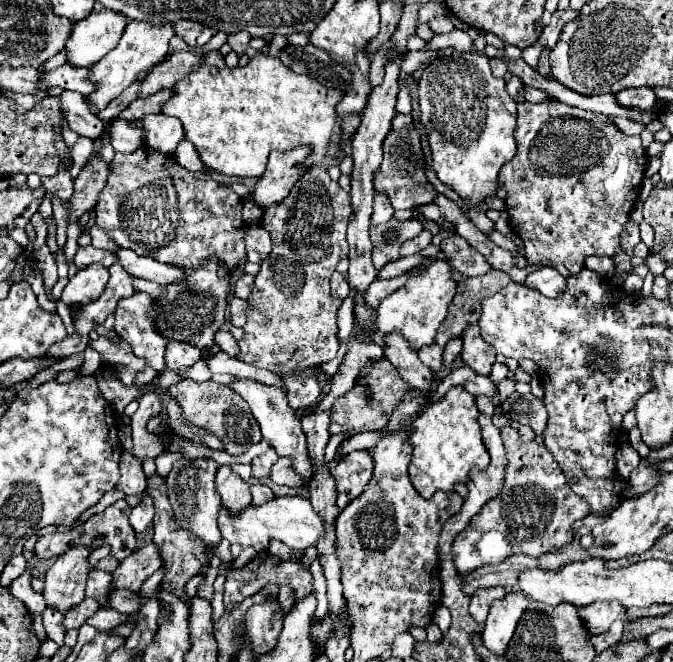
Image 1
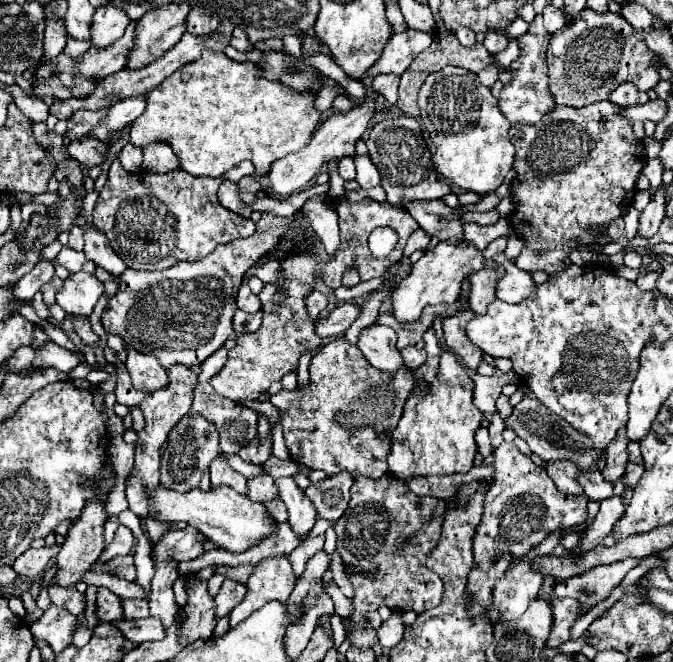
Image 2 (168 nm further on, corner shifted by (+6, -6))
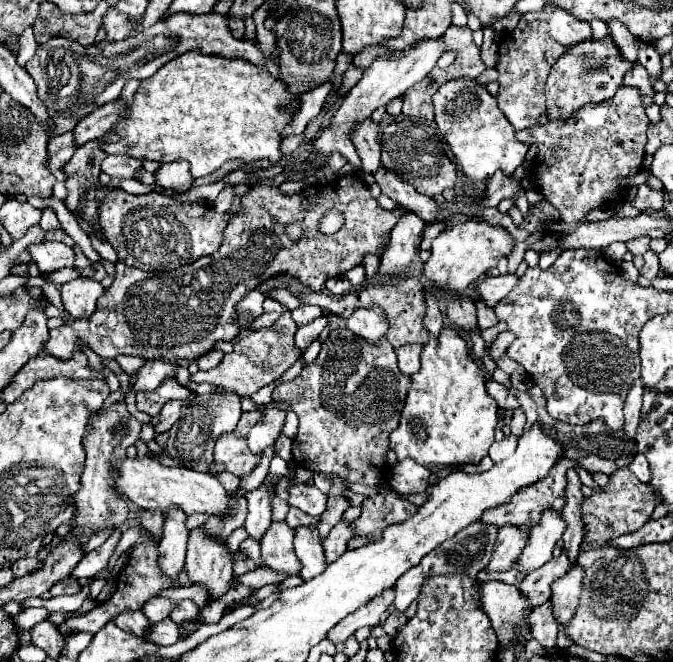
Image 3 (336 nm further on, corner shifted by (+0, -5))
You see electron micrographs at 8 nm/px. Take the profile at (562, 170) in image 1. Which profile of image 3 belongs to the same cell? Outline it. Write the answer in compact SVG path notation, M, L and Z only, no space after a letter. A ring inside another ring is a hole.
M621 86L613 98L593 104L593 106L583 106L581 110L577 110L577 114L573 114L573 118L567 118L565 122L547 122L547 124L531 126L527 130L517 132L515 138L529 146L537 146L531 182L545 196L545 200L549 200L559 210L563 222L575 224L587 218L591 210L605 208L605 206L611 208L611 206L621 204L627 198L625 186L621 186L619 182L627 176L635 176L641 172L643 160L645 160L647 126L649 126L649 120L641 104L639 90Z

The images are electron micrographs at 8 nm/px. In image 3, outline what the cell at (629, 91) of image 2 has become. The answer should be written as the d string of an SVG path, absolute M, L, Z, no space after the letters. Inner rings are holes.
M637 64L627 76L625 76L625 82L623 82L625 86L633 86L633 88L637 88L639 92L641 92L641 96L655 96L655 90L653 90L653 86L651 86L651 78L649 78L649 74L647 74L647 70L641 66L641 64Z

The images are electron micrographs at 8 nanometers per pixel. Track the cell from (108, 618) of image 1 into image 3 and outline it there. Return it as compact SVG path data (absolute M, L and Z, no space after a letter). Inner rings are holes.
M165 618L165 620L149 626L149 634L145 636L145 640L147 638L149 638L149 642L161 644L161 646L175 644L179 638L179 626L171 618Z

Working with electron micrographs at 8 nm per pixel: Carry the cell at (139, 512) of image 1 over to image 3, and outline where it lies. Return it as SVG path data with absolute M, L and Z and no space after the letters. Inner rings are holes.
M119 528L113 530L113 534L107 538L105 544L101 544L93 552L85 554L81 558L81 562L77 564L77 568L73 570L73 578L93 578L97 572L101 572L107 566L109 558L113 556L113 552L115 552L115 548L117 548L117 544L121 540L121 534L123 532Z

